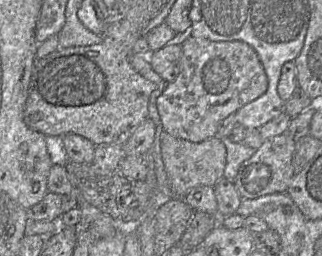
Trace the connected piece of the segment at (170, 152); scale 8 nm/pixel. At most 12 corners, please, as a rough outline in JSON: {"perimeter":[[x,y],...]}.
{"perimeter":[[163,130],[161,155],[174,198],[224,177],[220,138],[192,143]]}

